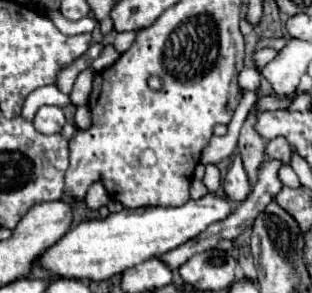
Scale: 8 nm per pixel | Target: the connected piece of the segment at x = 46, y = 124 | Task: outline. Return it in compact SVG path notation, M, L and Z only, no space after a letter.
M46 105L46 107L40 107L36 117L34 117L34 127L44 133L44 135L52 135L52 133L60 133L60 129L64 127L66 119L64 119L64 113L60 107L52 107L52 105Z

